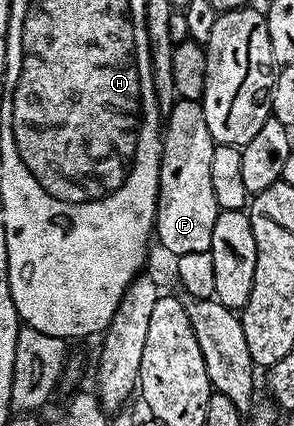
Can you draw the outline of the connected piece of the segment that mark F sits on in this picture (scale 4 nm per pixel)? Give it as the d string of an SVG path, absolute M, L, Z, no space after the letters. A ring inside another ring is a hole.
M186 98L174 102L163 122L155 223L156 241L161 241L162 248L170 256L209 251L211 248L211 231L219 213L215 188L211 188L211 152L214 145L201 103Z

